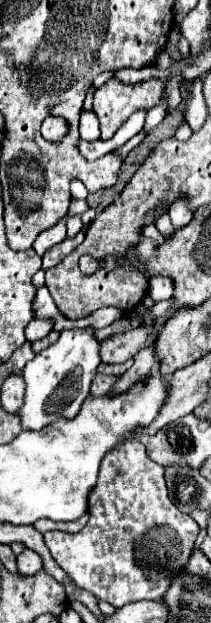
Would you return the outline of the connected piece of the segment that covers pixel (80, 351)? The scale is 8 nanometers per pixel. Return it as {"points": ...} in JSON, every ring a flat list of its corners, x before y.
{"points":[[93,326,63,330,55,344,51,344,49,348,45,348,33,360,27,362,23,370,23,378,27,384,25,404,19,410,23,428,41,430,63,416,73,418,81,410,81,404,89,396,95,368,101,362,99,358,101,340,95,338,93,330,95,330]]}

